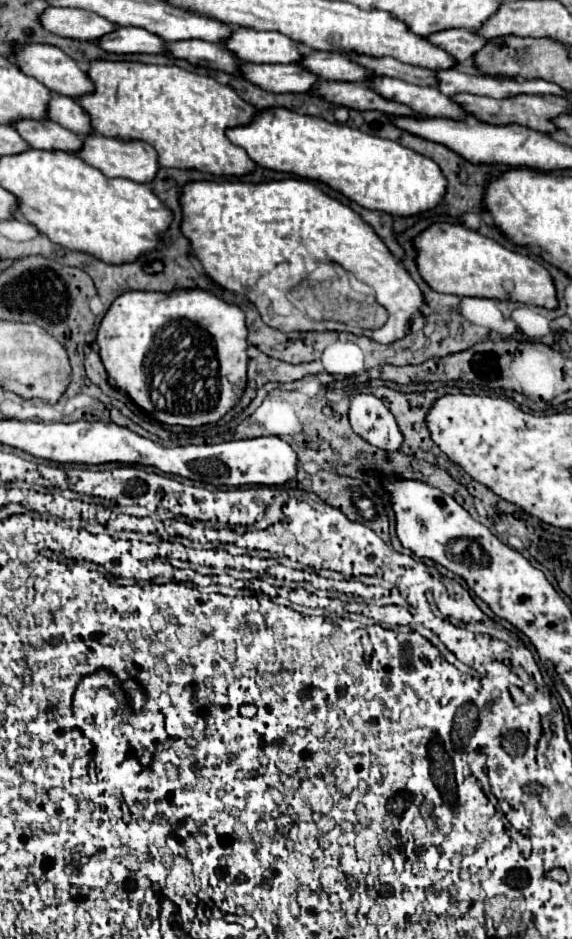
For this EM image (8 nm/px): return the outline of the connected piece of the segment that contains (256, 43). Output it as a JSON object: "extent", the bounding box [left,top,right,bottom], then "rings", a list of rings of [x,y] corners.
{"extent":[224,27,304,63],"rings":[[[238,27],[236,35],[232,35],[224,45],[232,47],[244,63],[298,63],[304,57],[300,43],[276,31]]]}

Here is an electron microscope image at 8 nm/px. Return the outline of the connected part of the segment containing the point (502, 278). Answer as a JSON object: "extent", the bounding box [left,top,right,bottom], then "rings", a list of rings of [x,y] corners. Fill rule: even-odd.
{"extent":[412,223,556,309],"rings":[[[432,223],[412,241],[416,251],[416,267],[422,279],[438,293],[452,293],[458,297],[488,297],[488,299],[508,299],[526,305],[540,305],[546,309],[556,309],[556,291],[550,279],[550,273],[532,257],[520,255],[516,251],[508,251],[500,243],[472,231],[460,223]]]}

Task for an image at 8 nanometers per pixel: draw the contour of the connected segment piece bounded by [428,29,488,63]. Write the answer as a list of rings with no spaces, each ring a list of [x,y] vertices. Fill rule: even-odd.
[[[468,29],[440,31],[440,35],[428,35],[428,39],[432,39],[432,43],[436,43],[438,47],[444,47],[444,51],[452,51],[458,63],[474,57],[488,43],[486,37]]]

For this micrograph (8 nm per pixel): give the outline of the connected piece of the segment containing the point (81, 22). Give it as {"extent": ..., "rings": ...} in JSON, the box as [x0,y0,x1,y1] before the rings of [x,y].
{"extent":[42,7,118,41],"rings":[[[48,7],[42,15],[42,23],[48,31],[60,37],[96,41],[104,35],[118,29],[112,21],[84,9],[64,9],[64,7]]]}

